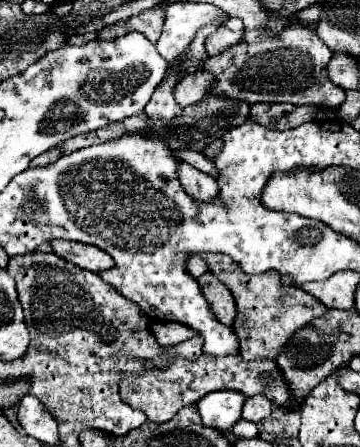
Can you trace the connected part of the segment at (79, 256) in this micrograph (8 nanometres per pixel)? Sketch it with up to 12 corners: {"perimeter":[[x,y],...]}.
{"perimeter":[[53,240],[57,256],[89,272],[107,270],[113,258],[97,246]]}

